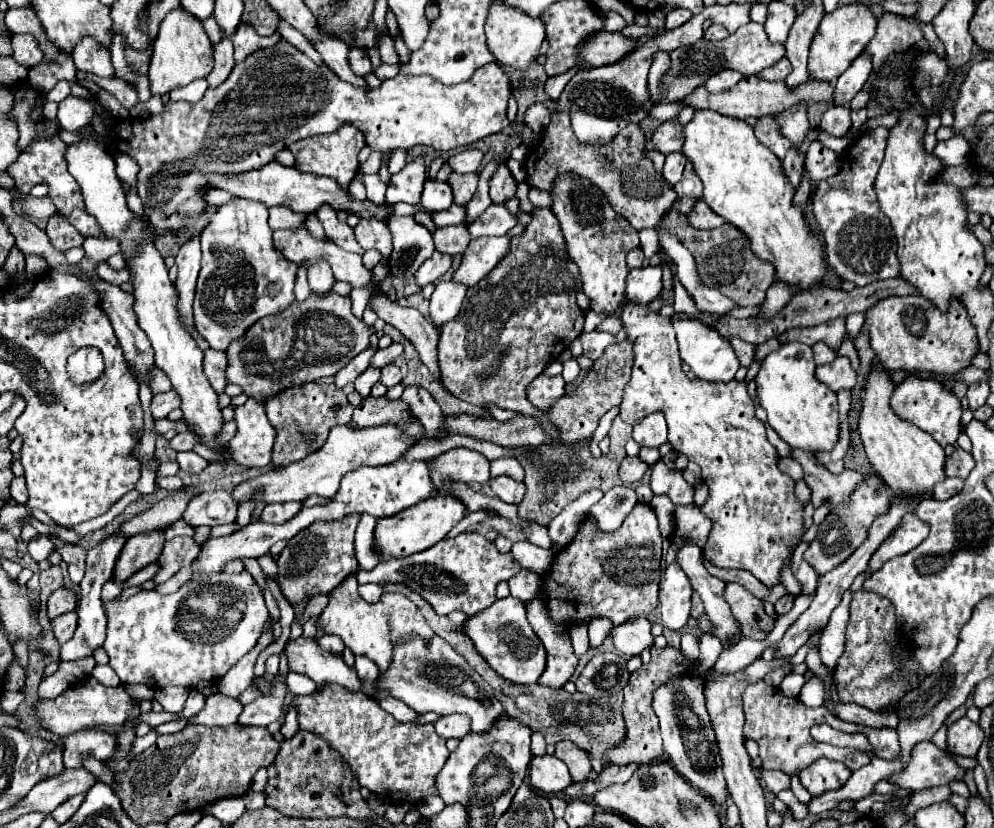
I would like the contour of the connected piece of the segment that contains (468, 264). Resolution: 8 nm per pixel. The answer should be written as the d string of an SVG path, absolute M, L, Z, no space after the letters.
M486 236L470 242L466 252L462 254L458 270L452 274L452 280L464 286L478 284L500 262L500 258L506 254L508 248L510 248L510 236L498 236L498 238Z

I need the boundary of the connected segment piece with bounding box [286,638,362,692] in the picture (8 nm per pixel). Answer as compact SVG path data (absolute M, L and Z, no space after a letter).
M304 638L290 642L286 654L290 670L312 678L318 686L326 682L336 682L344 686L348 692L362 692L362 680L358 678L356 668L350 668L344 662L342 654L318 650L318 644L314 640Z

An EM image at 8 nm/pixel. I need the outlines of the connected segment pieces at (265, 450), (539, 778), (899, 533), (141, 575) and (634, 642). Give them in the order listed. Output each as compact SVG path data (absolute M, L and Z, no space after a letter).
M248 398L246 404L234 408L236 434L230 440L230 458L246 468L260 468L270 464L270 450L274 444L274 428L266 418L264 404Z
M552 754L534 756L528 766L528 778L530 778L530 786L546 794L562 792L566 786L572 784L566 764Z
M908 512L902 522L898 524L898 528L890 534L890 538L886 538L886 542L882 542L882 546L872 554L868 568L864 574L874 574L878 568L882 568L884 562L888 562L894 556L906 554L912 548L916 548L924 538L928 536L928 526L926 522L920 522L920 518L914 512Z
M152 562L150 566L146 566L144 570L140 570L136 576L132 576L124 586L134 586L134 584L144 584L146 580L154 580L156 578L156 574L160 572L160 564L158 562Z
M632 618L620 626L612 628L612 640L620 654L636 656L644 648L654 644L654 638L650 634L652 624L646 618Z

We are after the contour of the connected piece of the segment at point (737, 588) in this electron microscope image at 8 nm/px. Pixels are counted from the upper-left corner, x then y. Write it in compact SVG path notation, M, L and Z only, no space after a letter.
M726 582L724 600L728 602L734 618L742 626L742 636L752 640L764 640L774 628L774 620L766 614L762 600L752 596L744 586L736 582Z

